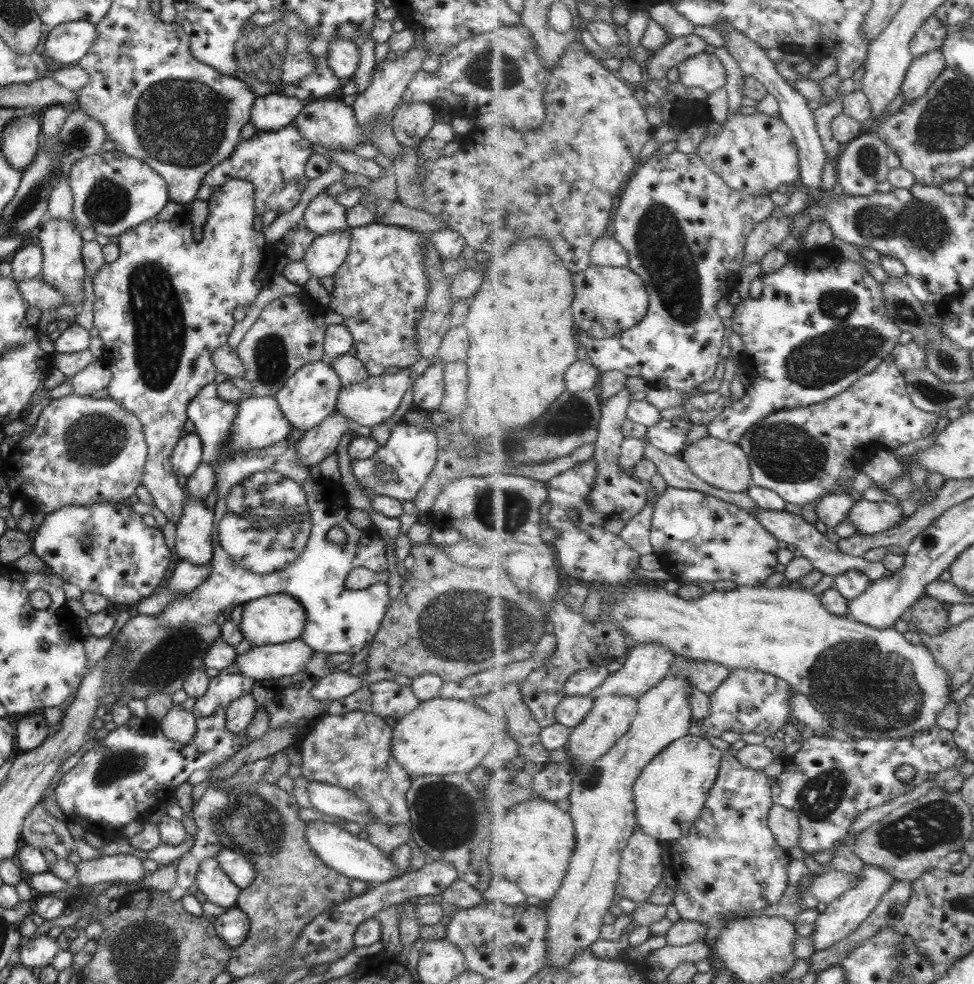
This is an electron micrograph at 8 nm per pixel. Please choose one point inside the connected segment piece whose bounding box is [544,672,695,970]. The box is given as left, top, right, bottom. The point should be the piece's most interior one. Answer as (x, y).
(602, 803)

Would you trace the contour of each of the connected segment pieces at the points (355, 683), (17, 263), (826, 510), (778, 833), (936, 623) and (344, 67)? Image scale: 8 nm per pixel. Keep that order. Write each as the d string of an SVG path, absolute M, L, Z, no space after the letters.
M333 670L310 689L310 695L321 703L338 700L360 690L363 679L361 675L351 675L347 671Z
M32 240L15 248L15 254L9 264L11 266L11 278L15 283L34 279L42 272L41 249Z
M834 492L825 495L816 504L816 516L827 526L834 527L841 524L857 501L856 495L852 492Z
M775 803L769 813L769 823L775 839L784 849L799 846L802 830L794 810Z
M931 595L921 597L909 610L912 613L911 628L931 637L945 632L951 626L949 607L949 603L941 602Z
M333 37L327 43L327 66L340 80L353 78L357 68L359 51L352 40L343 37Z

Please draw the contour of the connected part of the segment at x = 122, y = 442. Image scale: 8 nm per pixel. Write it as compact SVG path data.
M74 392L58 399L50 399L37 417L32 432L17 441L15 448L25 460L25 466L23 474L2 472L10 498L17 500L19 486L19 498L23 500L25 510L45 514L65 505L89 506L102 502L122 502L135 494L146 459L146 442L141 423L136 416L109 397L94 399L76 395Z

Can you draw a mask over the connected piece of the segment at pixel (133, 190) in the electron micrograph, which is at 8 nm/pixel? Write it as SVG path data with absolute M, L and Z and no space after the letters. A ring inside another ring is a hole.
M117 150L88 154L74 162L67 176L67 184L72 194L71 211L73 211L75 225L80 230L91 228L93 233L105 237L119 237L119 234L149 221L169 202L165 181L150 166L147 166L147 163L137 158L129 158Z

